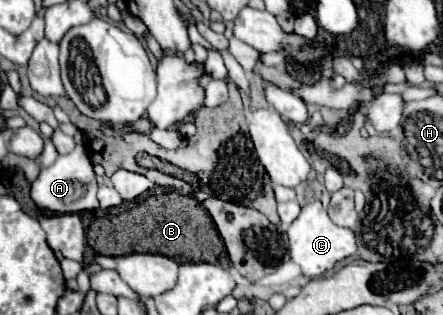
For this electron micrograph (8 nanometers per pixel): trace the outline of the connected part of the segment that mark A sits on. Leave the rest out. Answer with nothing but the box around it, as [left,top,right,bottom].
[29,146,99,214]

